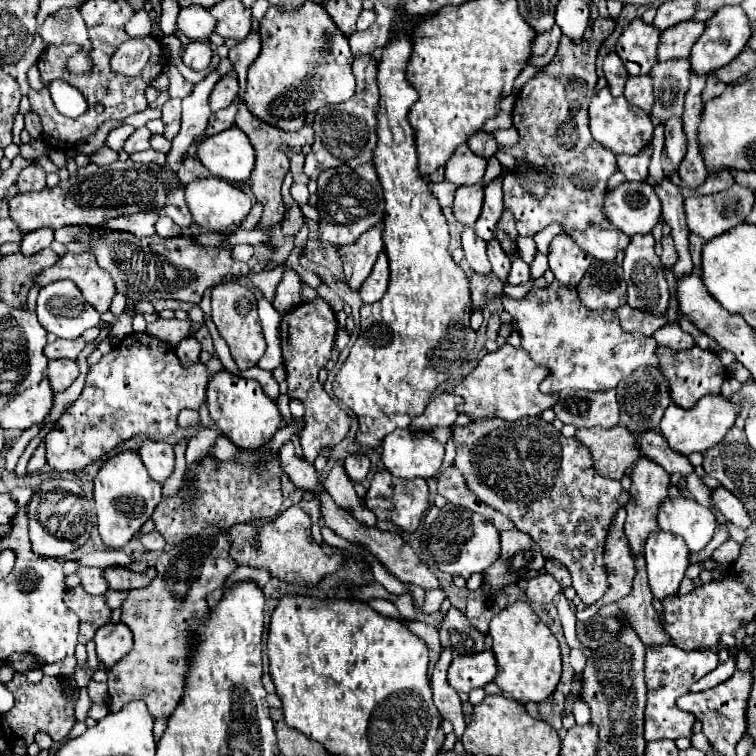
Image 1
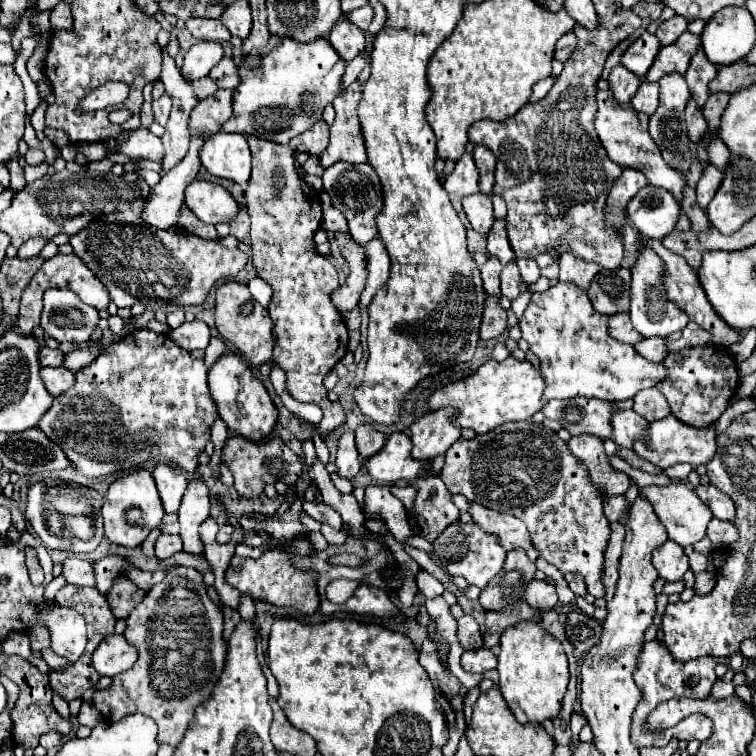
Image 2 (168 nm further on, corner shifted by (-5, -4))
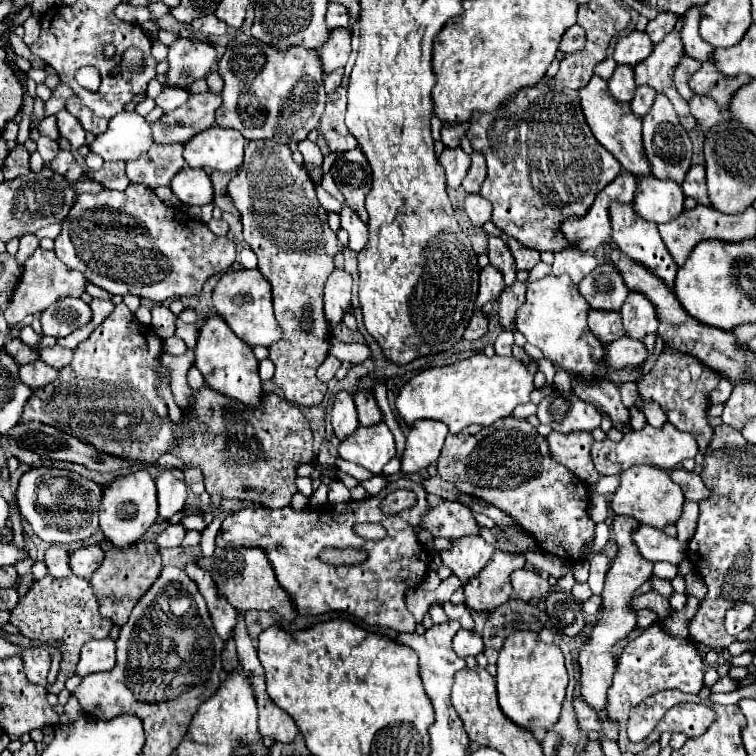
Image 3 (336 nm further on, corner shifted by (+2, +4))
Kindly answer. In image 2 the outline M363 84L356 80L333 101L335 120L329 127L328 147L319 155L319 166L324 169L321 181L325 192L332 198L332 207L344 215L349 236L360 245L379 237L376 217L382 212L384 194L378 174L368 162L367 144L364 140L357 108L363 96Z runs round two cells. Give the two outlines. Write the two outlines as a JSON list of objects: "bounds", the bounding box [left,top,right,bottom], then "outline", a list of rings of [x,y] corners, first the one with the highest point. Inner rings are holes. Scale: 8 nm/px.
[{"bounds":[319,79,368,170],"outline":[[[357,79],[333,101],[336,119],[329,127],[328,147],[319,155],[319,166],[324,170],[338,161],[352,164],[368,162],[363,125],[357,112],[363,96],[363,84]]]},{"bounds":[321,161,384,245],"outline":[[[338,161],[323,171],[321,181],[325,192],[328,192],[332,198],[332,207],[344,215],[349,236],[355,242],[364,245],[379,237],[376,217],[382,212],[384,194],[378,174],[369,162],[352,164]]]}]

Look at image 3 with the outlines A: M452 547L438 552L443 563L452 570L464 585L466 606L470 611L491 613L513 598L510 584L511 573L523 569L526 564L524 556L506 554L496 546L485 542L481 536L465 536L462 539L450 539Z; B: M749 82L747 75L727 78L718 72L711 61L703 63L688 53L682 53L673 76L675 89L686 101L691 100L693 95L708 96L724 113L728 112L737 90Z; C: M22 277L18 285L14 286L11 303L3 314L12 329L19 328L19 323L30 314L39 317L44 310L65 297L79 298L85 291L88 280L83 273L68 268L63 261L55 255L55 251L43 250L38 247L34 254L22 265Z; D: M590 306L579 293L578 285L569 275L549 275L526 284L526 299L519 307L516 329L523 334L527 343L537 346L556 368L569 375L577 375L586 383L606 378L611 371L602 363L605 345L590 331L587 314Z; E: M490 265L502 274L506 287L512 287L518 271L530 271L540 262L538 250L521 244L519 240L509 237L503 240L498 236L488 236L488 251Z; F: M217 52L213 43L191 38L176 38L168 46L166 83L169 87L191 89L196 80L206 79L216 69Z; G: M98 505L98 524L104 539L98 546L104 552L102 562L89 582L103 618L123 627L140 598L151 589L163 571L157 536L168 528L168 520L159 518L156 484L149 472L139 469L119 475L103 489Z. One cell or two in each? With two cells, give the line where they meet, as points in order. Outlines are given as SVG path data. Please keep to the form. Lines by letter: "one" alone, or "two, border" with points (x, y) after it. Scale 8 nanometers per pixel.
A: two, border (496, 549), (483, 569), (463, 584)
B: two, border (703, 63), (689, 78), (687, 83), (689, 89), (694, 94)
C: one
D: one
E: two, border (505, 240), (511, 255), (517, 269)
F: one
G: two, border (159, 518), (143, 537), (131, 546), (119, 547), (104, 539)

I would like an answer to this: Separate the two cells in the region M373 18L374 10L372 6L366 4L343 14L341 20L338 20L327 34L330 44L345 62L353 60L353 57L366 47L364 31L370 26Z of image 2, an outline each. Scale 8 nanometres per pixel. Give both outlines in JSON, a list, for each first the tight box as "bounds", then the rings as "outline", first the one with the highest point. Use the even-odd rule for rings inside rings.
[{"bounds":[343,4,374,31],"outline":[[[366,4],[365,6],[352,10],[352,12],[343,14],[343,17],[360,28],[360,31],[366,31],[374,18],[374,10],[372,10],[372,6]]]},{"bounds":[327,17,365,62],"outline":[[[341,17],[327,34],[330,44],[336,49],[345,62],[350,62],[365,46],[364,31],[355,24]]]}]

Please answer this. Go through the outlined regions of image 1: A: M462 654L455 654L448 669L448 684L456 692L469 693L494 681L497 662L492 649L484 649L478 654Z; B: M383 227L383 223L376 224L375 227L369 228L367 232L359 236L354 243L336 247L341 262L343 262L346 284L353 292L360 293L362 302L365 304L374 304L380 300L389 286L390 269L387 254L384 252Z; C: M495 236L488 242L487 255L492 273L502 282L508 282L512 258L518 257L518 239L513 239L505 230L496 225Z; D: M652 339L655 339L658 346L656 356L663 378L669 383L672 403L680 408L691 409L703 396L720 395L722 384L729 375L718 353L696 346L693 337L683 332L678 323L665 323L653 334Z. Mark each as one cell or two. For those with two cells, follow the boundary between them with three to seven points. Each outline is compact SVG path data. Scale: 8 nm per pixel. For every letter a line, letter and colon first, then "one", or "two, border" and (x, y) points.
A: one
B: two, border (383, 251), (376, 257), (369, 275), (359, 288), (360, 292)
C: two, border (494, 236), (500, 247), (512, 257)
D: two, border (694, 345), (685, 349), (658, 347)

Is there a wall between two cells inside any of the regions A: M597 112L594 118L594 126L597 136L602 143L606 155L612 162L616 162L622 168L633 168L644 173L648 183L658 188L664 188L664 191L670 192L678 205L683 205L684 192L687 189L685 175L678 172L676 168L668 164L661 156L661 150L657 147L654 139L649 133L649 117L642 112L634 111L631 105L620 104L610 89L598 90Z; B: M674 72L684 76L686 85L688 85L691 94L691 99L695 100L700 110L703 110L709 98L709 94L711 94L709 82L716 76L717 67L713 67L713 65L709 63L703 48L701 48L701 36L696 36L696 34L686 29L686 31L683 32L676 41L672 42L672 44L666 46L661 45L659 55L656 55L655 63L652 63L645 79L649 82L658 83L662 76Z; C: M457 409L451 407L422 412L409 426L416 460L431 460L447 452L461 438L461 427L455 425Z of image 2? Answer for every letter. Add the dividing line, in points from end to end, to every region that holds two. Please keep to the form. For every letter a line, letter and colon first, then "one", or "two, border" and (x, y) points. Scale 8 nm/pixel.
A: one
B: two, border (700, 46), (691, 57), (683, 74)
C: one

